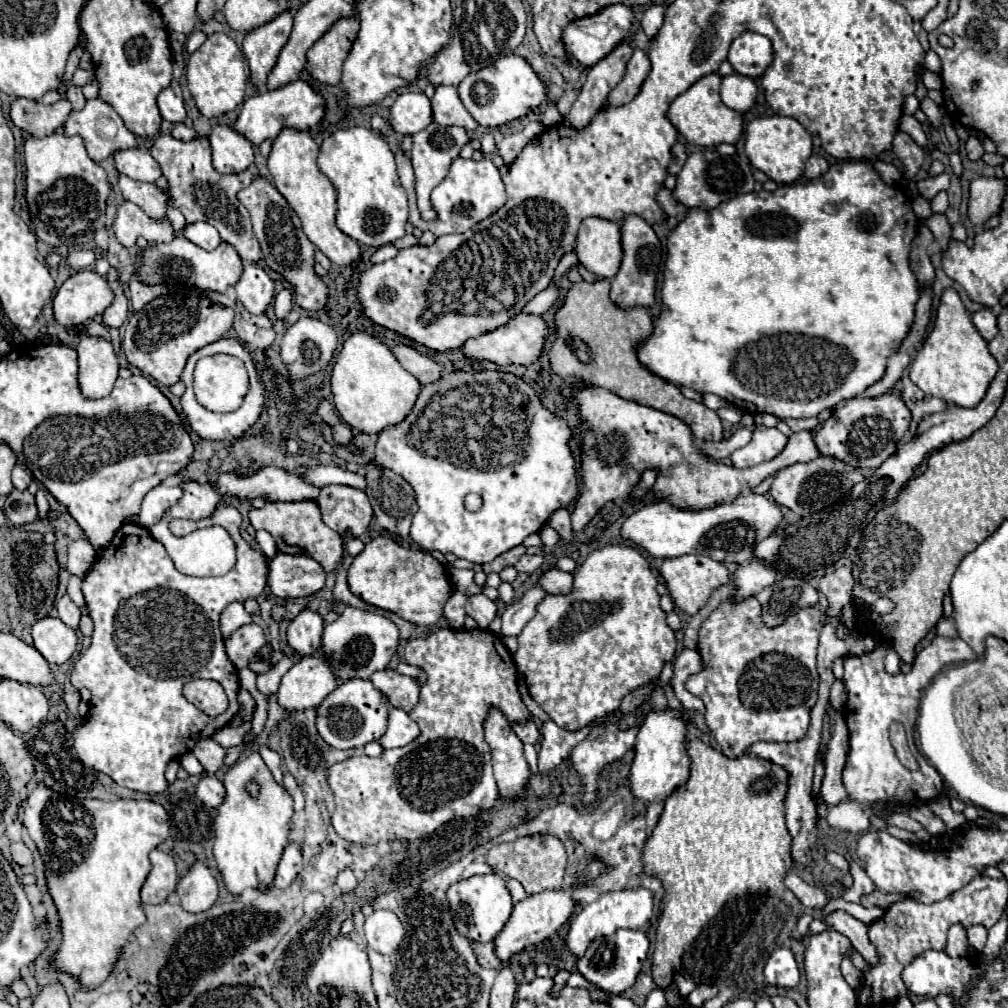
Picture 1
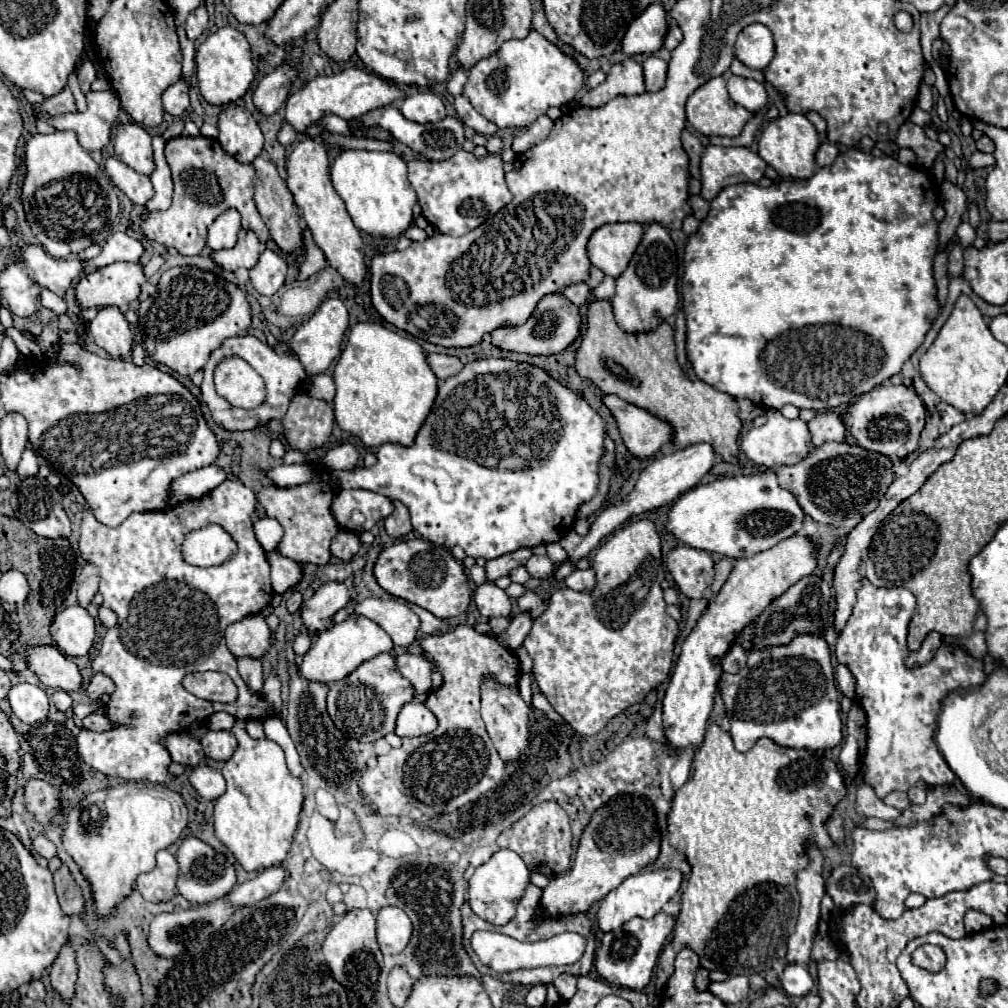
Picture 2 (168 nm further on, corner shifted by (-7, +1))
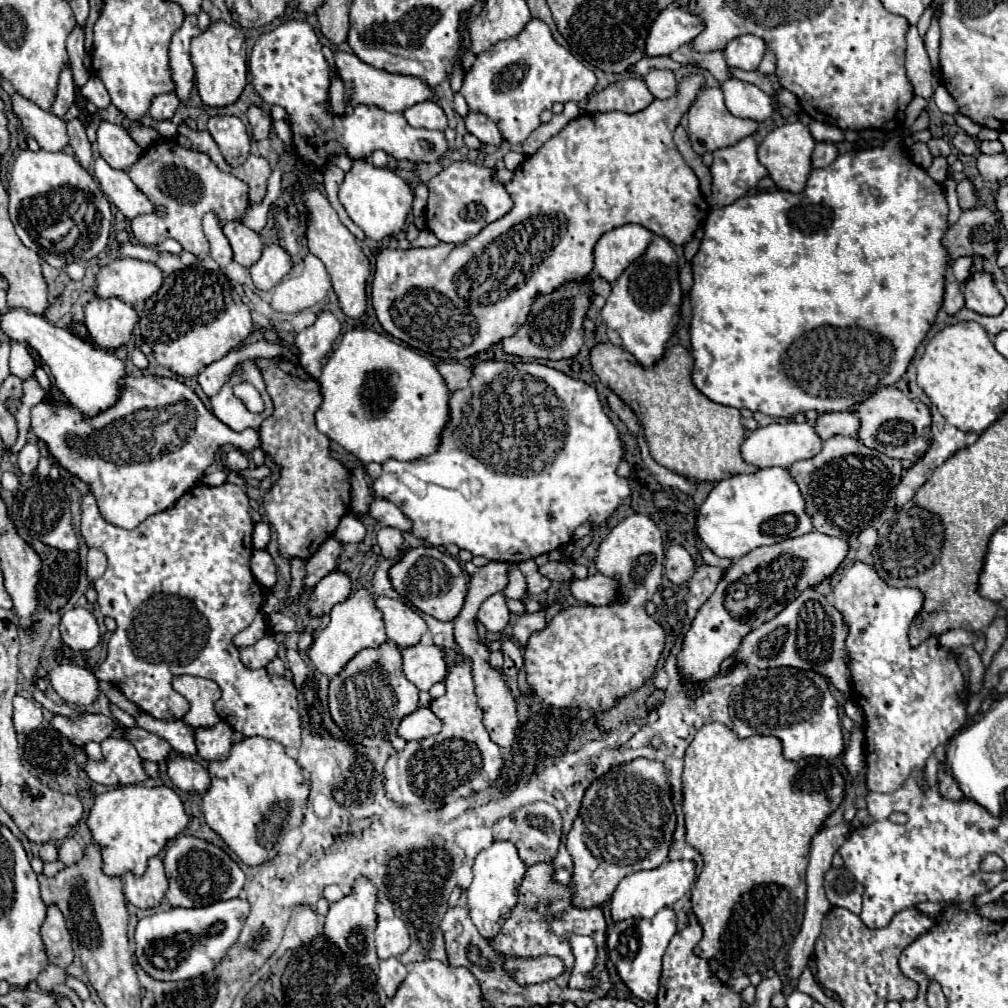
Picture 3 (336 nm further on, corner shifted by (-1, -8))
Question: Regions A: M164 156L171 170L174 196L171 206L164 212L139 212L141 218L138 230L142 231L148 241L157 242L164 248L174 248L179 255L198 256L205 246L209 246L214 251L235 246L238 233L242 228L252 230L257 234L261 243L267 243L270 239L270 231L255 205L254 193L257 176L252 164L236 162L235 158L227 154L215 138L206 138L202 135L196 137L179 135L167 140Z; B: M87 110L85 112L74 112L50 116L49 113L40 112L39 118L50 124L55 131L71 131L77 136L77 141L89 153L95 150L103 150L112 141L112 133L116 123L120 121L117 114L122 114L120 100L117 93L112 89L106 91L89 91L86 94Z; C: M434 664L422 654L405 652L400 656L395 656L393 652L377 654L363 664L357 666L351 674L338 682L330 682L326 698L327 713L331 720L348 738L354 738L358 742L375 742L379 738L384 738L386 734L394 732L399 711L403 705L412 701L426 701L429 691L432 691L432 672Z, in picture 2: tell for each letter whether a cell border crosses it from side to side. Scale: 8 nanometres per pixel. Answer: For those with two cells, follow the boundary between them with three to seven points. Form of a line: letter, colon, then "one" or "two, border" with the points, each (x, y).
A: two, border (241, 227), (239, 212), (234, 207), (228, 207), (208, 227), (207, 245)
B: one
C: two, border (396, 656), (395, 665), (411, 684), (414, 700)

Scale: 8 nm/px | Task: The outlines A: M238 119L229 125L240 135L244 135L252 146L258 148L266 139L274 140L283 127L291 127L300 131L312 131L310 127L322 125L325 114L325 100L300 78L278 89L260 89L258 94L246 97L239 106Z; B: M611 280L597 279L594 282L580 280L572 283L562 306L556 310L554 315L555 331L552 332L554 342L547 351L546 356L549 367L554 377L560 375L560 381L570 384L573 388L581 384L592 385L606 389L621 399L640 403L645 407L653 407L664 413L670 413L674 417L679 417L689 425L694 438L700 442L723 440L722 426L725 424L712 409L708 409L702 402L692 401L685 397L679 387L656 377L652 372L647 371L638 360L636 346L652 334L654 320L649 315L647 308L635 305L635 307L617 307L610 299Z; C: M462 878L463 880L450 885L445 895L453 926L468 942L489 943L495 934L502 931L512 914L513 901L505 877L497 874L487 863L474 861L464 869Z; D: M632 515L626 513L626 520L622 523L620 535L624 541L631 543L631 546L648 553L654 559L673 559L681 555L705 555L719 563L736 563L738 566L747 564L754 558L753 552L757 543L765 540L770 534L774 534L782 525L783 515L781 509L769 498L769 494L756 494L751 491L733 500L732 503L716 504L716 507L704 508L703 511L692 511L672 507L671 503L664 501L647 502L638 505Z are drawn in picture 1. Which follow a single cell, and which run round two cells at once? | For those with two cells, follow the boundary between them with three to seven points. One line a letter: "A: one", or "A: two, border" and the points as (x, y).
A: one
B: one
C: two, border (496, 874), (475, 874), (463, 879)
D: one

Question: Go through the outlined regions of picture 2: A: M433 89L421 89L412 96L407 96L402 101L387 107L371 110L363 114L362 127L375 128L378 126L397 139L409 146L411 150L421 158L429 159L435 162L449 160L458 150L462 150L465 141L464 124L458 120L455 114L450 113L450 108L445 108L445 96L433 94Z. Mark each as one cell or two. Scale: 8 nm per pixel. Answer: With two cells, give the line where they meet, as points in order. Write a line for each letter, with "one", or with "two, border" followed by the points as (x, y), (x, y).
A: two, border (398, 105), (399, 110), (408, 119), (419, 123), (437, 121), (450, 113)

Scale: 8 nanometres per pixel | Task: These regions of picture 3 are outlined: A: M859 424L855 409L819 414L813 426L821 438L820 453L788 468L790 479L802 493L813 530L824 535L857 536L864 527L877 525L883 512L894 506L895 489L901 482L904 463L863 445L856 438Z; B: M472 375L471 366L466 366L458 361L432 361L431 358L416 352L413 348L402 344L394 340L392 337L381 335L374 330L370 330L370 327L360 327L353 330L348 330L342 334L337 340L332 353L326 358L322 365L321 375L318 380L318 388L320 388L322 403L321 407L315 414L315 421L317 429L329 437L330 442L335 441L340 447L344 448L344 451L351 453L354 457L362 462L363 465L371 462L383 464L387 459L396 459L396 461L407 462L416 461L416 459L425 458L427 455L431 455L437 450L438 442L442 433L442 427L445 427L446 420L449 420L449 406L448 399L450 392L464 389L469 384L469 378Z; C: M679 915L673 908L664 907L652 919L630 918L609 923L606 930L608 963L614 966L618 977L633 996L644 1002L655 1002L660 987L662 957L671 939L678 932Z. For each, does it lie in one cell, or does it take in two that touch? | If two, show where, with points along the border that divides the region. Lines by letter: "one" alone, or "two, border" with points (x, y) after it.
A: two, border (855, 438), (835, 434), (822, 442)
B: two, border (436, 363), (435, 368), (444, 380), (444, 384), (449, 392)
C: one

